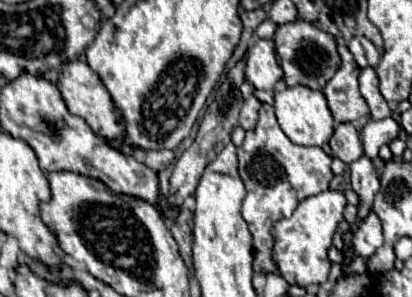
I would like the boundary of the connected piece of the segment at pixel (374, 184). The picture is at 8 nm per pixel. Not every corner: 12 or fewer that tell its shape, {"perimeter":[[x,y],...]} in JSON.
{"perimeter":[[366,155],[350,165],[352,189],[360,199],[356,233],[380,189],[376,169]]}

